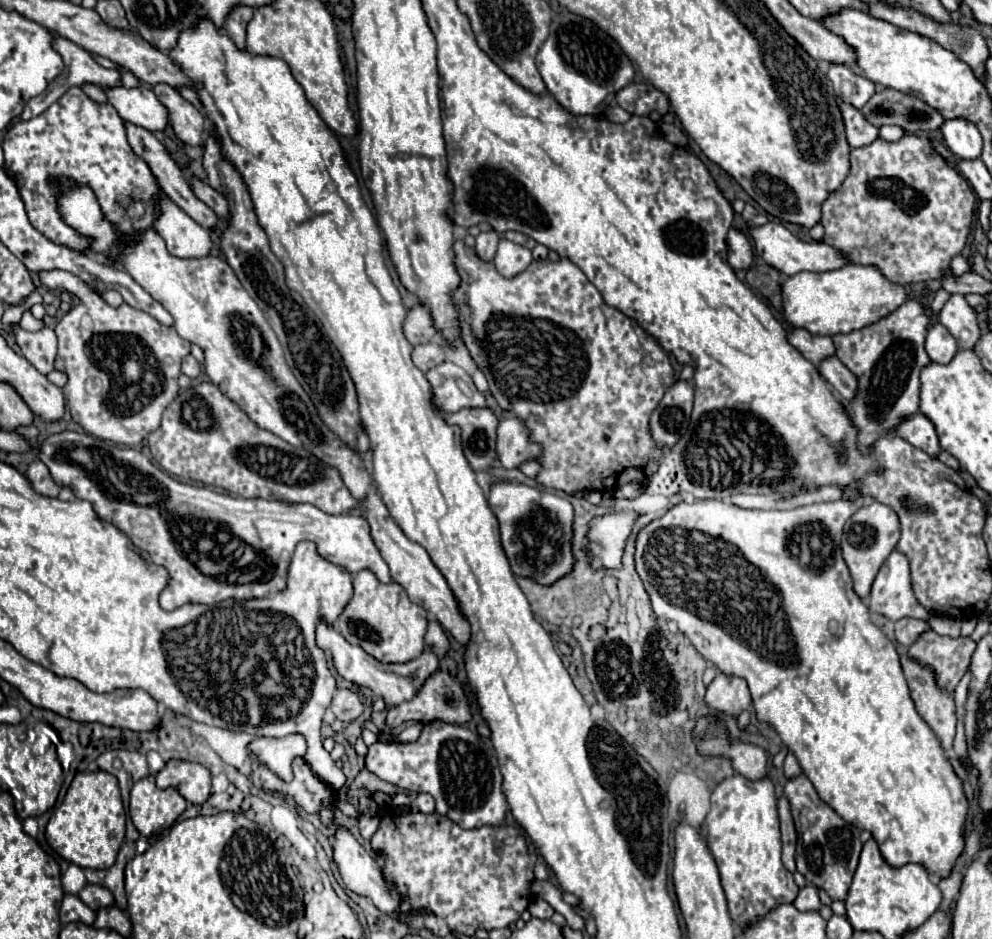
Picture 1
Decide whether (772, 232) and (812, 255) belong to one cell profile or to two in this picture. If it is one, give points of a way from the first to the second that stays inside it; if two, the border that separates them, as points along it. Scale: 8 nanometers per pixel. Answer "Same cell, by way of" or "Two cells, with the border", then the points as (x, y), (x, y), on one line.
Same cell, by way of (791, 247)

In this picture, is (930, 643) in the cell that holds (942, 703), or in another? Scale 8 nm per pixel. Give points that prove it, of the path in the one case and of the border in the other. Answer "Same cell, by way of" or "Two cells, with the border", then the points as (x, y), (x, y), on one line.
Two cells, with the border (906, 651), (910, 658), (934, 671), (936, 686), (953, 695)

